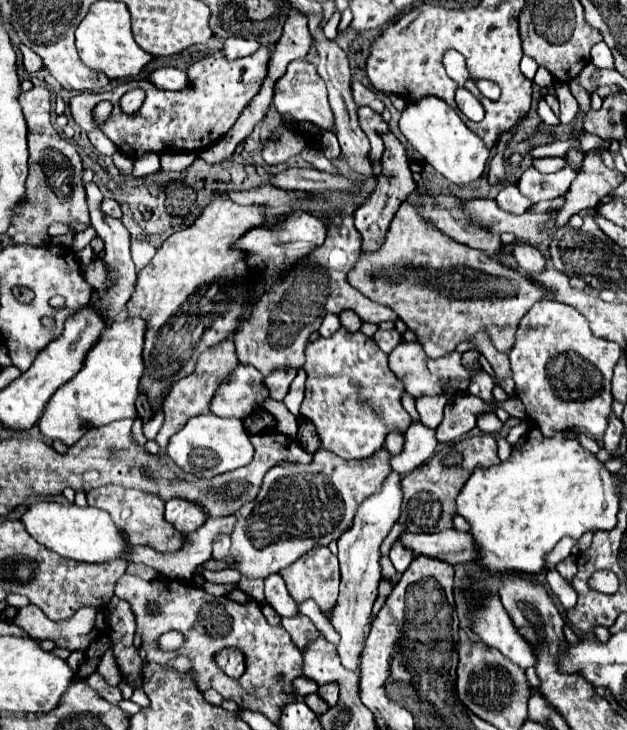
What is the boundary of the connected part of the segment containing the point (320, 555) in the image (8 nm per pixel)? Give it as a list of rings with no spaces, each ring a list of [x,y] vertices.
[[[328,547],[312,549],[302,555],[298,561],[280,571],[288,585],[290,597],[294,597],[296,605],[306,599],[314,599],[322,613],[330,611],[338,597],[340,569],[338,559]]]

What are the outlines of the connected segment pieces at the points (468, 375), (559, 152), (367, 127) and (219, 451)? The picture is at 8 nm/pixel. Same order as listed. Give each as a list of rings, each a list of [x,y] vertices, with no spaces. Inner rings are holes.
[[[402,341],[390,355],[388,355],[388,363],[390,363],[390,369],[394,371],[394,375],[404,383],[404,389],[414,397],[414,399],[420,399],[424,395],[442,395],[446,385],[452,383],[452,381],[458,381],[458,383],[464,383],[468,385],[474,377],[474,373],[480,371],[480,365],[474,365],[474,367],[468,367],[462,363],[462,355],[458,351],[452,351],[440,359],[428,359],[426,353],[422,353],[422,347],[418,343],[408,343],[408,341]]]
[[[568,139],[568,141],[554,141],[554,143],[550,143],[550,145],[534,147],[534,149],[530,151],[530,155],[532,155],[532,157],[564,157],[570,149],[582,151],[578,143],[572,143],[572,141]]]
[[[360,107],[358,109],[358,117],[360,117],[362,129],[368,135],[370,145],[372,145],[370,161],[376,163],[382,157],[382,153],[384,153],[384,145],[382,145],[382,137],[380,135],[388,131],[388,123],[378,113],[374,113],[370,107]]]
[[[212,413],[192,417],[168,443],[168,457],[186,473],[196,477],[212,479],[226,471],[234,471],[252,461],[254,447],[250,443],[248,431],[240,419],[218,417]]]

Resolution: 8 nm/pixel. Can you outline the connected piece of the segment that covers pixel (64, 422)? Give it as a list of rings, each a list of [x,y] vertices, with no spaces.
[[[142,317],[114,321],[114,325],[104,329],[98,343],[88,351],[84,367],[50,397],[44,415],[40,417],[40,431],[44,437],[60,439],[70,447],[78,437],[82,437],[82,433],[86,433],[82,423],[100,427],[124,417],[136,419],[134,403],[138,397],[138,383],[144,373],[144,333],[146,321],[142,321]]]

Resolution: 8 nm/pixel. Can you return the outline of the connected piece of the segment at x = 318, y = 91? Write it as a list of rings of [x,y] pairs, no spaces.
[[[304,59],[292,61],[286,69],[286,73],[280,77],[280,81],[274,87],[274,107],[278,109],[280,115],[288,113],[292,115],[296,121],[308,121],[316,127],[320,127],[320,131],[334,131],[334,113],[328,105],[328,95],[326,95],[326,85],[322,81],[322,77],[318,75],[316,67]]]

